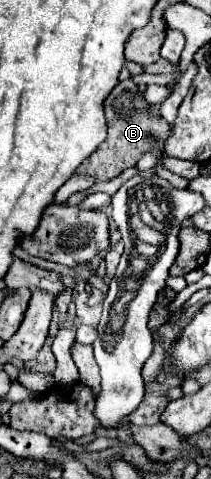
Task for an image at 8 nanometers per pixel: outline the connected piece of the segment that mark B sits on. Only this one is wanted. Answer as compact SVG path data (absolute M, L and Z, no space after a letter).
M126 79L114 87L114 91L104 101L104 113L108 121L108 137L98 149L76 169L76 175L92 177L96 183L110 181L118 177L124 169L134 167L138 159L154 147L162 147L166 137L170 135L170 125L164 119L154 119L148 111L148 103L144 95L138 91L138 85L132 79Z

